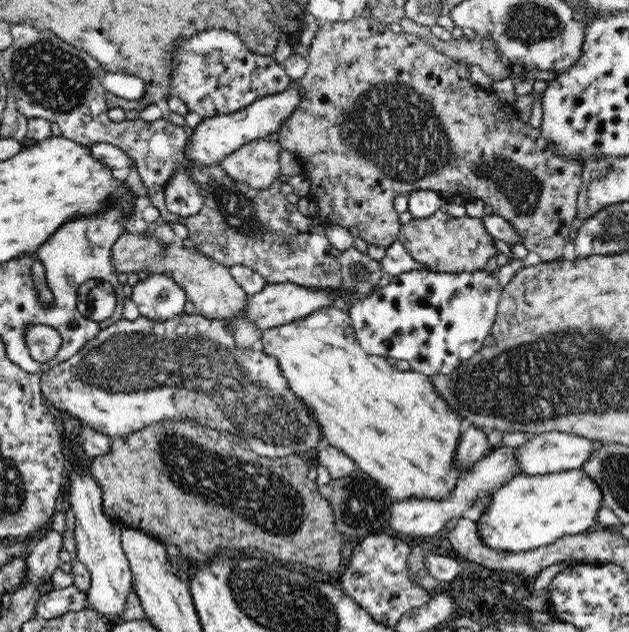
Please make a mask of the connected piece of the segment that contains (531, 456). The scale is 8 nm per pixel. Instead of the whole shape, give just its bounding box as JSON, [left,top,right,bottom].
[514,431,602,476]

